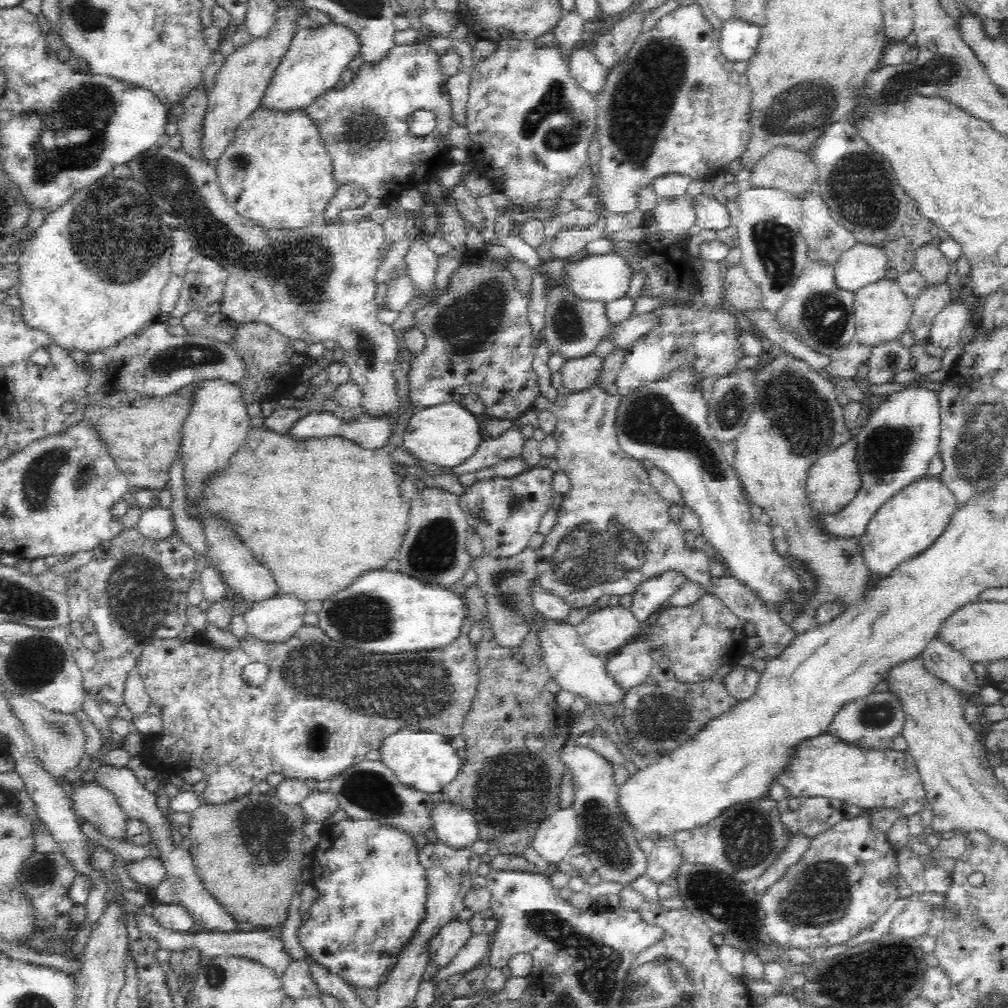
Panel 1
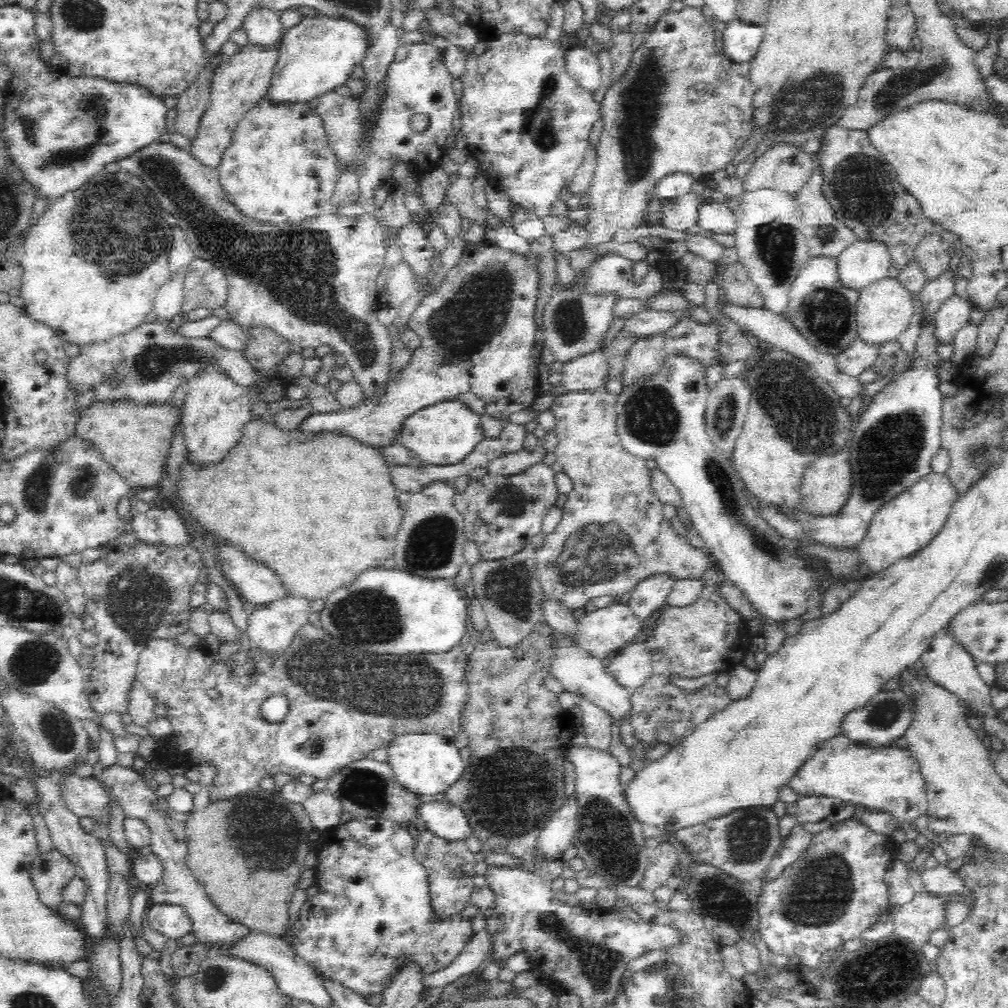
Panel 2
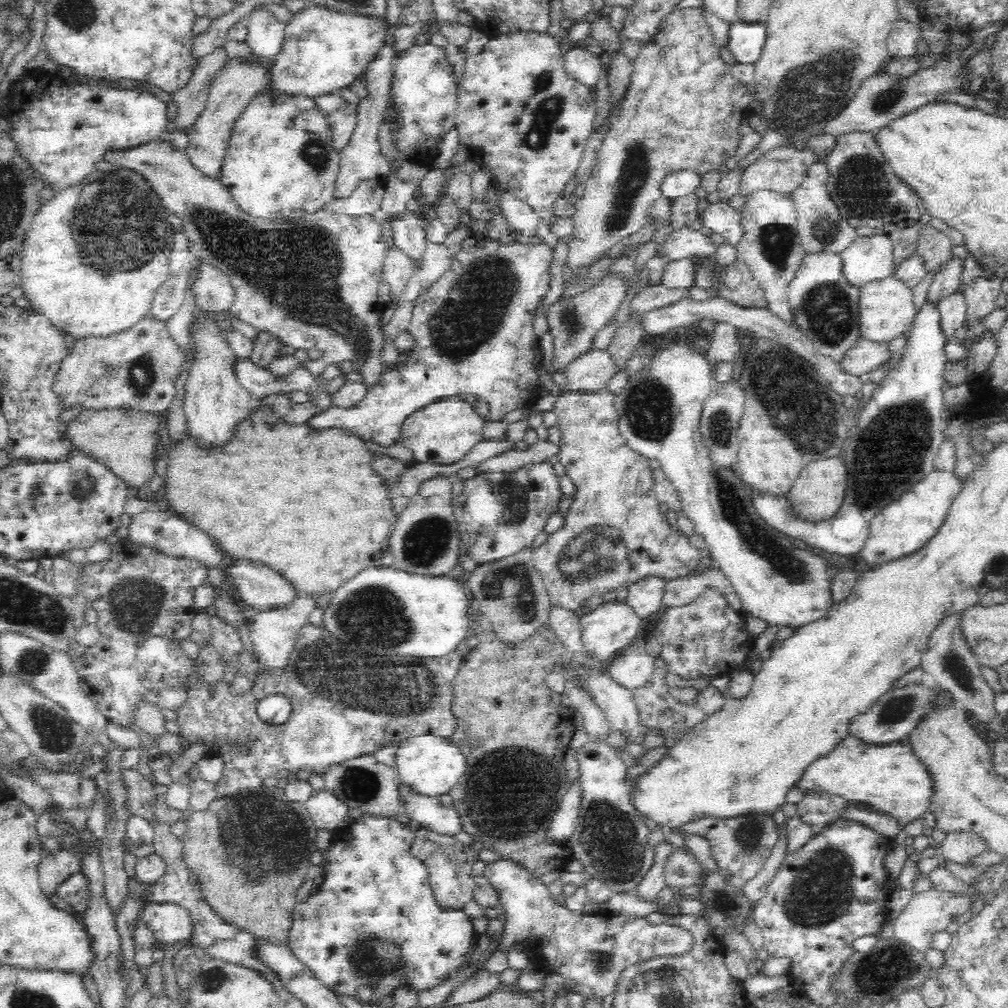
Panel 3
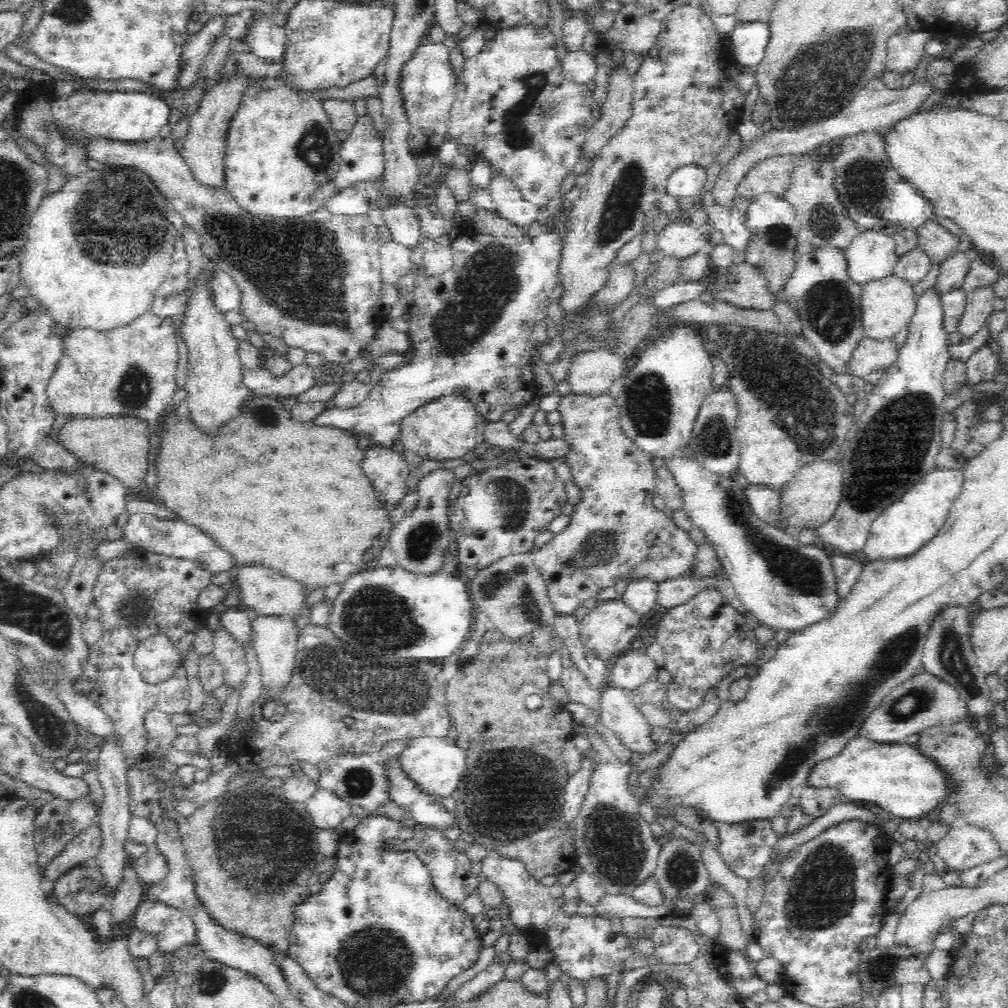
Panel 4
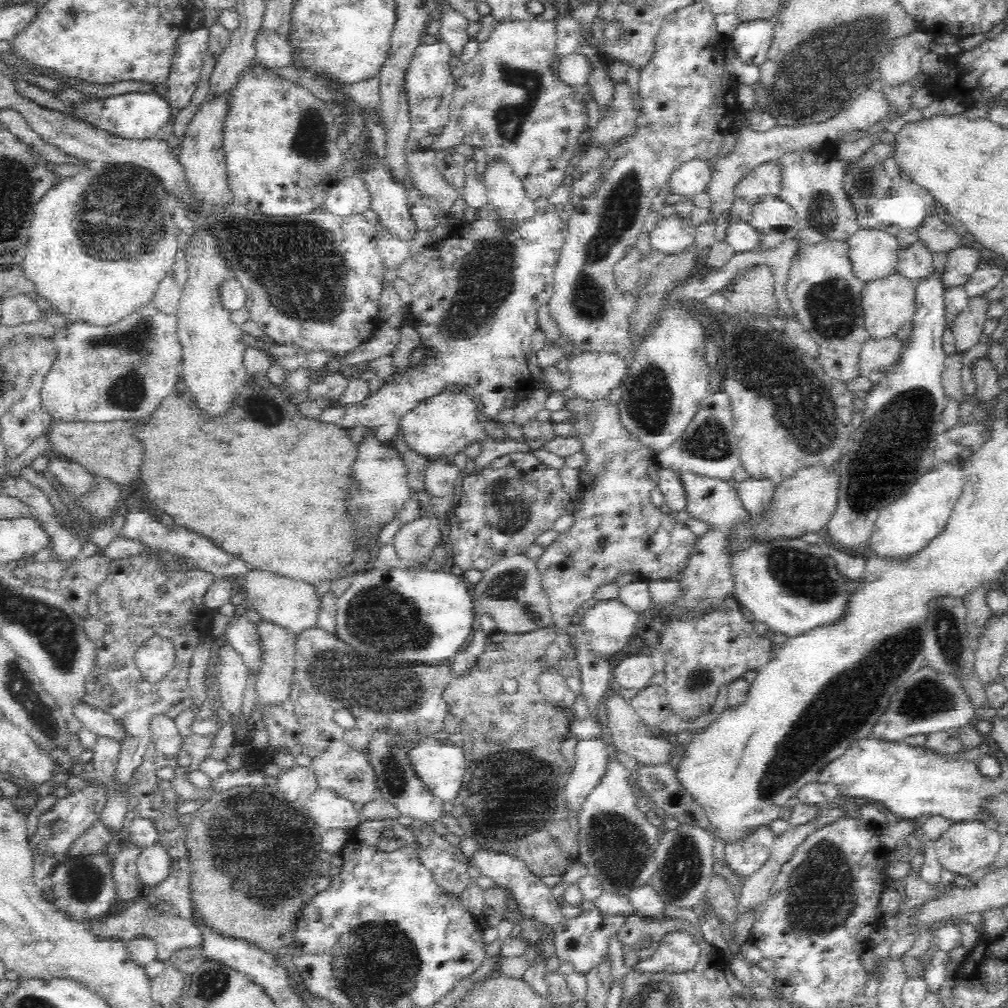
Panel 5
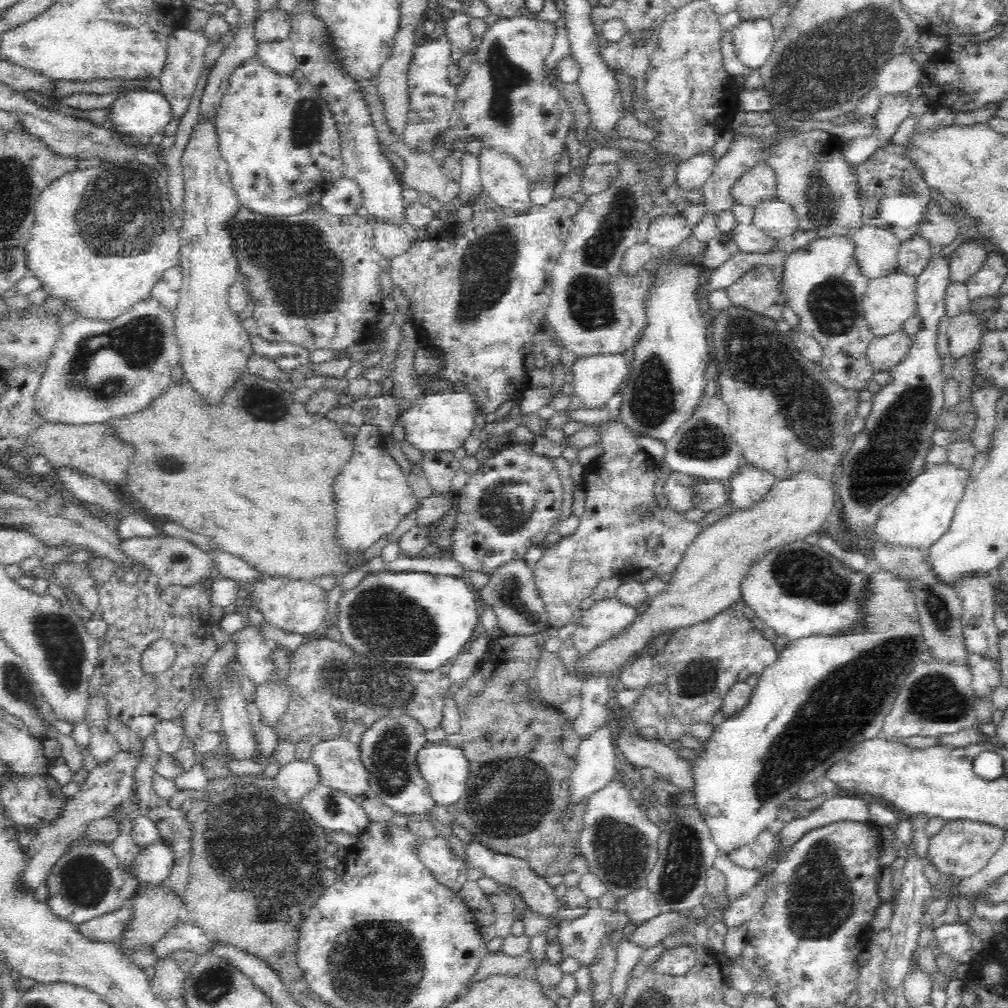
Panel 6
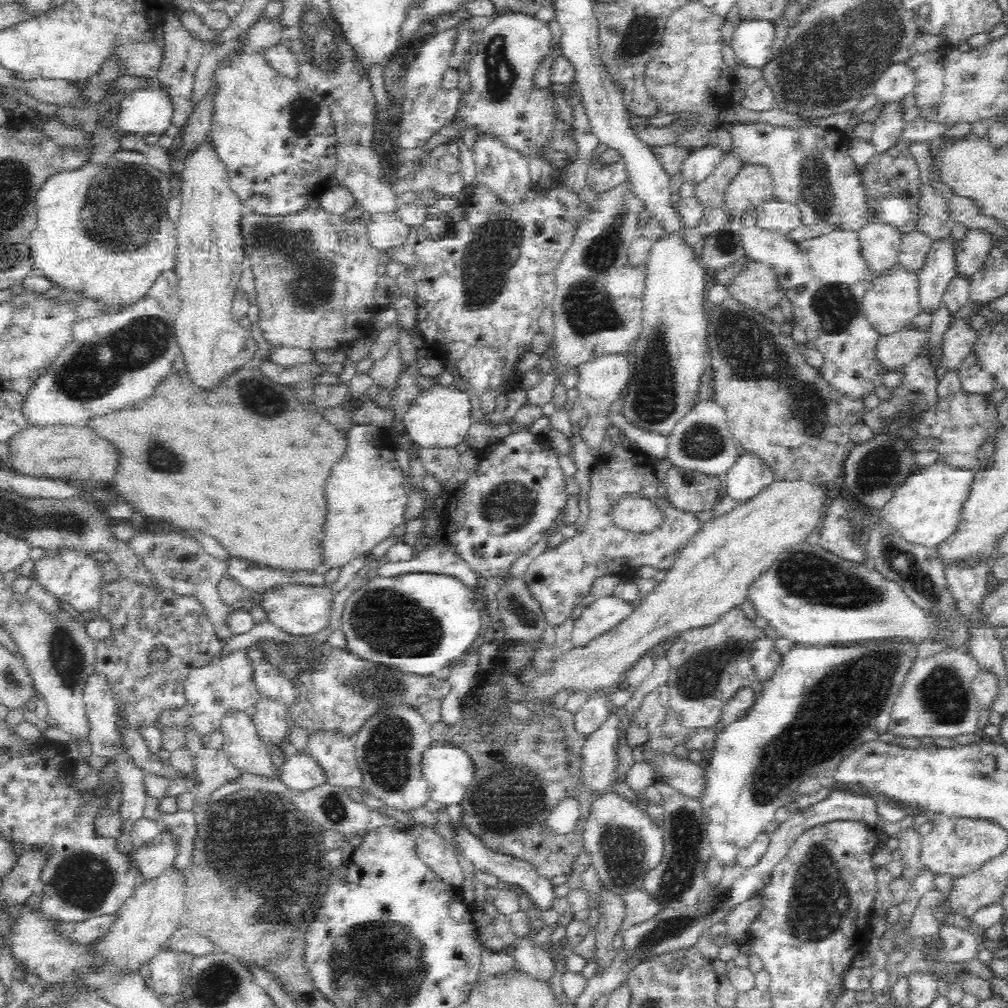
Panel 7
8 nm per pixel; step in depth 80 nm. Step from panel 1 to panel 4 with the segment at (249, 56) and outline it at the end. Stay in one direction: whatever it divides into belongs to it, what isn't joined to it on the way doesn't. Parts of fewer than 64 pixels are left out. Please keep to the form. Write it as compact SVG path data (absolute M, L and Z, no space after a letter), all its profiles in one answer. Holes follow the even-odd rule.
M238 76L230 81L220 81L218 84L213 84L210 90L205 92L197 110L190 116L186 136L178 142L178 152L190 169L191 177L194 182L205 186L205 188L211 188L212 190L226 189L224 169L227 124L233 117L248 82L250 82L250 79Z

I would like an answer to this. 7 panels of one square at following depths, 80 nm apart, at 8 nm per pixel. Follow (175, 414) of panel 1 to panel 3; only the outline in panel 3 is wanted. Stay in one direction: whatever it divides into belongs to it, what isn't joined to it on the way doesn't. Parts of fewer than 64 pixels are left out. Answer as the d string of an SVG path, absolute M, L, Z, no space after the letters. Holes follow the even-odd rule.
M84 410L67 423L63 437L69 439L72 448L105 466L134 489L149 483L154 476L154 452L160 440L158 426L163 422L160 414L139 413L136 410Z

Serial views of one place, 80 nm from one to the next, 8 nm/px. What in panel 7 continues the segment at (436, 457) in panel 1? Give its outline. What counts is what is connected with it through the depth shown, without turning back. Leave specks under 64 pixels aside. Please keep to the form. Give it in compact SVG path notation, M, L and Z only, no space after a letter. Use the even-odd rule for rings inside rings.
M437 383L432 384L430 388L421 387L403 417L405 432L417 448L456 447L465 440L473 423L470 408L468 395L463 391L460 383L454 383L451 386L442 386Z

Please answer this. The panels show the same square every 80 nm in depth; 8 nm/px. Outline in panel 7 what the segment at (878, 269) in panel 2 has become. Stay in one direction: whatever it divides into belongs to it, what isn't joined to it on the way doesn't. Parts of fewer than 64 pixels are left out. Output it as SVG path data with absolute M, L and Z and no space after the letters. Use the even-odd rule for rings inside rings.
M867 223L858 231L862 254L874 269L876 276L889 274L898 268L901 234L886 223Z

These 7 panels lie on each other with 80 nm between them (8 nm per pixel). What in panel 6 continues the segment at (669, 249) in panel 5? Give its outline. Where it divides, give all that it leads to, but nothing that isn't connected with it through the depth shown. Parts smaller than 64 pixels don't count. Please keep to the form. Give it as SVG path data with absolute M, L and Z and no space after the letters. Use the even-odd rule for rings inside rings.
M680 214L662 216L649 224L647 241L655 248L676 248L680 241L692 234L692 230Z

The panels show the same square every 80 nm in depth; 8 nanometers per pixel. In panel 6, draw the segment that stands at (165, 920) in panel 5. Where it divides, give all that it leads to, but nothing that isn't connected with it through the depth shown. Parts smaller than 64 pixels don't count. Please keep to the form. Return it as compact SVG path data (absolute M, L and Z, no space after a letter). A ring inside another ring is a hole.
M128 906L116 910L116 912L104 914L91 918L86 922L75 925L80 936L87 938L90 942L114 942L129 919L131 912ZM182 918L162 940L154 944L157 958L166 958L182 951L192 951L197 955L212 951L212 941L208 936L185 918Z

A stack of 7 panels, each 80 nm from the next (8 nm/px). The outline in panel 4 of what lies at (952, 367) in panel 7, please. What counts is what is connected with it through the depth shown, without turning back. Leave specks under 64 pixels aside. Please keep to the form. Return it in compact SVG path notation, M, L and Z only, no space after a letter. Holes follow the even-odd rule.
M992 286L974 290L974 292L966 292L966 296L965 309L955 330L962 336L963 342L971 340L972 336L986 326L986 320L994 308L996 298Z

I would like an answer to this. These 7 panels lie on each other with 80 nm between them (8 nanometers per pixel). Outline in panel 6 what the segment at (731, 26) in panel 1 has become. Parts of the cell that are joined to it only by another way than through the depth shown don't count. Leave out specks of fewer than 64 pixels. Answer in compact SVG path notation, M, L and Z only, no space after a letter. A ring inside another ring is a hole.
M770 19L741 20L731 34L740 62L758 70L770 59L778 38Z

